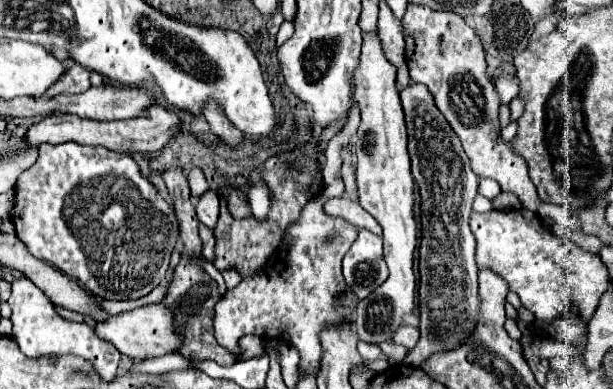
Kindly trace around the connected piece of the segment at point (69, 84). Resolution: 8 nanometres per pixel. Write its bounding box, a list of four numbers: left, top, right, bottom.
[47,63,91,97]

